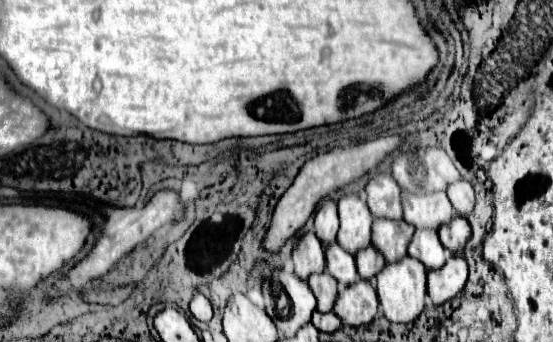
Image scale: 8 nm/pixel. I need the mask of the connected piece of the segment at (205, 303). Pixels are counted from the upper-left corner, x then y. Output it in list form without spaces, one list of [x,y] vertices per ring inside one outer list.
[[[196,292],[194,298],[190,300],[190,312],[192,312],[192,316],[194,316],[196,320],[200,320],[200,322],[210,322],[210,318],[212,318],[210,300],[208,300],[204,294]]]

